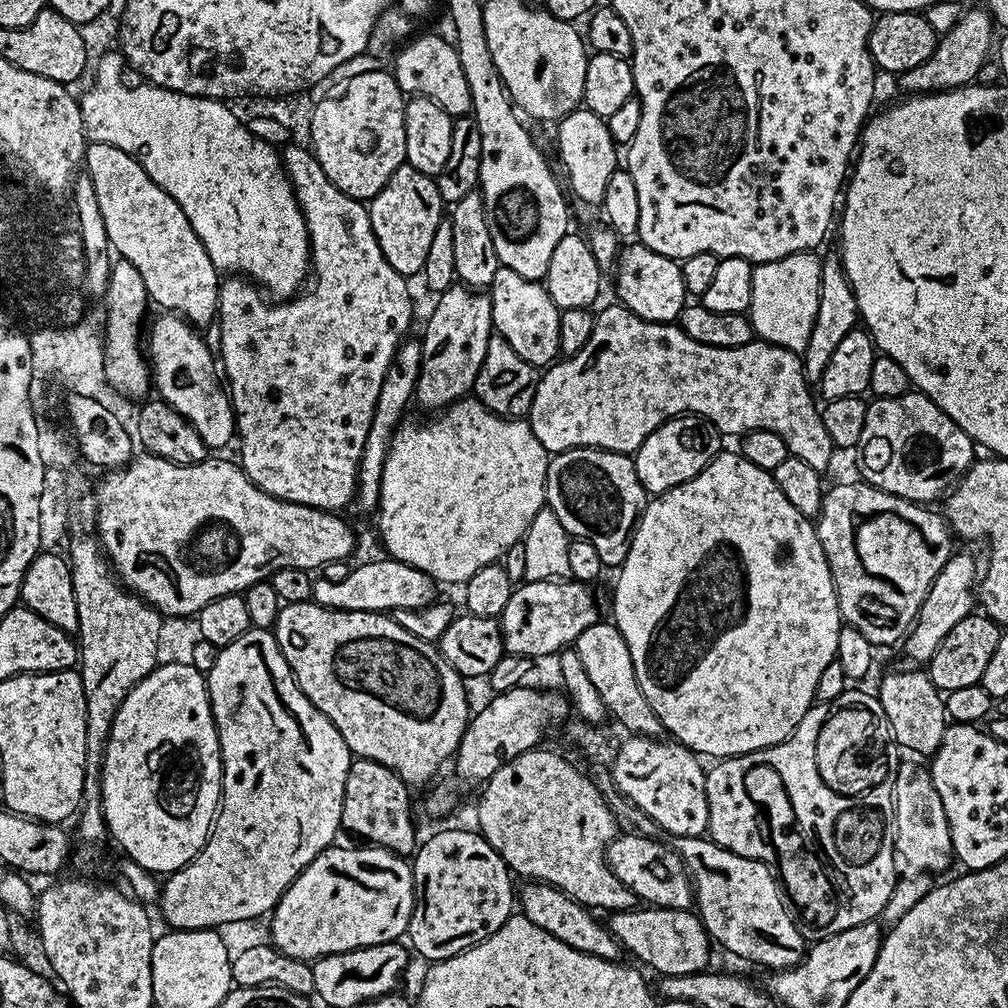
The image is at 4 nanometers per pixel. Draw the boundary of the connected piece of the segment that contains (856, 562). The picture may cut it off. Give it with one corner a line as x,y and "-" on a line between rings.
857,482
857,484
836,484
830,487
824,493
824,501
820,504
820,514
815,521
816,533
822,542
822,550
828,559
830,566
830,574
834,582
834,590
838,598
838,606
840,607
840,619
849,628
857,628
860,633
874,646
880,644
896,644
899,645
904,637
908,635
912,625
916,622
916,615
922,606
922,602
926,598
926,594
930,590
930,586
934,582
934,578
942,570
942,566
948,561
948,557
953,555
952,540
953,533
950,531
950,525
943,515
940,516
936,512
931,512
931,507
918,504
915,500
904,500
901,496
895,496
889,492
878,490
872,484

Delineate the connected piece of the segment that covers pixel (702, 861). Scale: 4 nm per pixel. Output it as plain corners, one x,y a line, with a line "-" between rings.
704,836
675,837
674,847
682,862
688,867
689,876
692,877
695,911
704,923
704,929
707,930
709,937
717,945
724,944
726,951
733,952
752,964
772,968
771,970
792,968
804,959
806,937
798,930
776,877
762,861
742,858

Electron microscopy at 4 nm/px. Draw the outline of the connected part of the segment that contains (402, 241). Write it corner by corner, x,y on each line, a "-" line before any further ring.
406,162
390,174
390,182
382,186
380,193
367,205
367,210
374,238
386,262
405,278
412,278
415,272
416,275
423,273
434,230
438,230
438,222
446,212
446,203
439,196
435,179
422,174
422,170
414,170
414,166

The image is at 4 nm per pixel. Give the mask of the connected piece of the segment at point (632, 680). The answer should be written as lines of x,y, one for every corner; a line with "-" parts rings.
597,622
594,626
586,626
586,630
578,634
574,645
576,656
582,658
582,666
590,682
594,682
598,689
608,716
616,719
625,728
625,733
659,737
664,732
664,724
658,714
654,714
650,702
646,702
642,686
638,686
638,678
634,674
634,658
630,658
630,646
626,646
626,638
622,638
615,623
604,623

